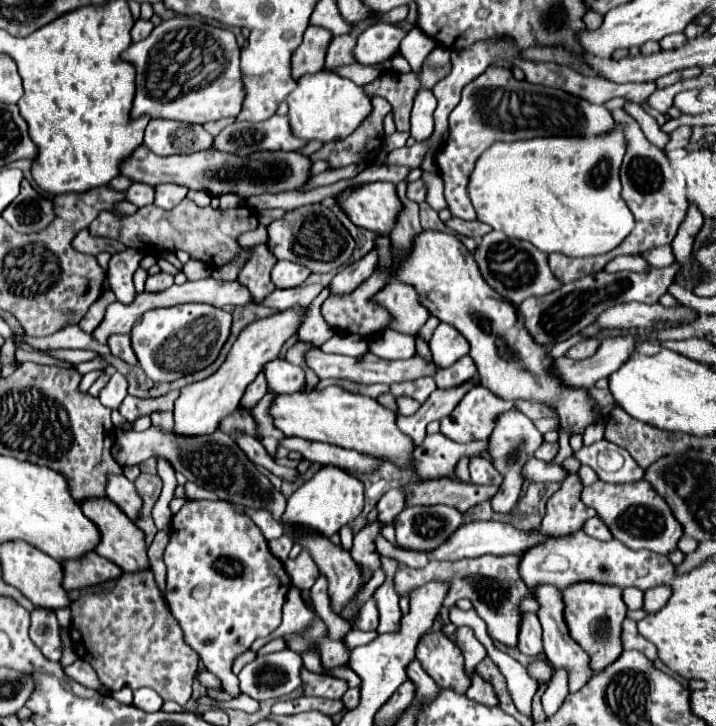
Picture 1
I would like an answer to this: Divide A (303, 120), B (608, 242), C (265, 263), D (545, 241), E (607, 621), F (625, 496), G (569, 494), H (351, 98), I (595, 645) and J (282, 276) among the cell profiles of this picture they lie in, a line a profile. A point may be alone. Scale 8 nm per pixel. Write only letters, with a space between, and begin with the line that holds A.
A H
B D
C
E I
F
G
J

